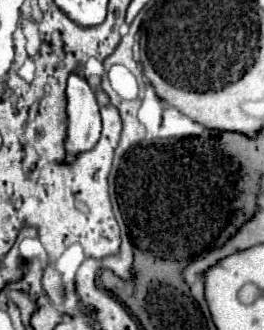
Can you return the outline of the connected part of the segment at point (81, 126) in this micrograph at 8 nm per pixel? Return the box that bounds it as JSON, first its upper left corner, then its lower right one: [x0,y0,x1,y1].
[66,73,100,161]

